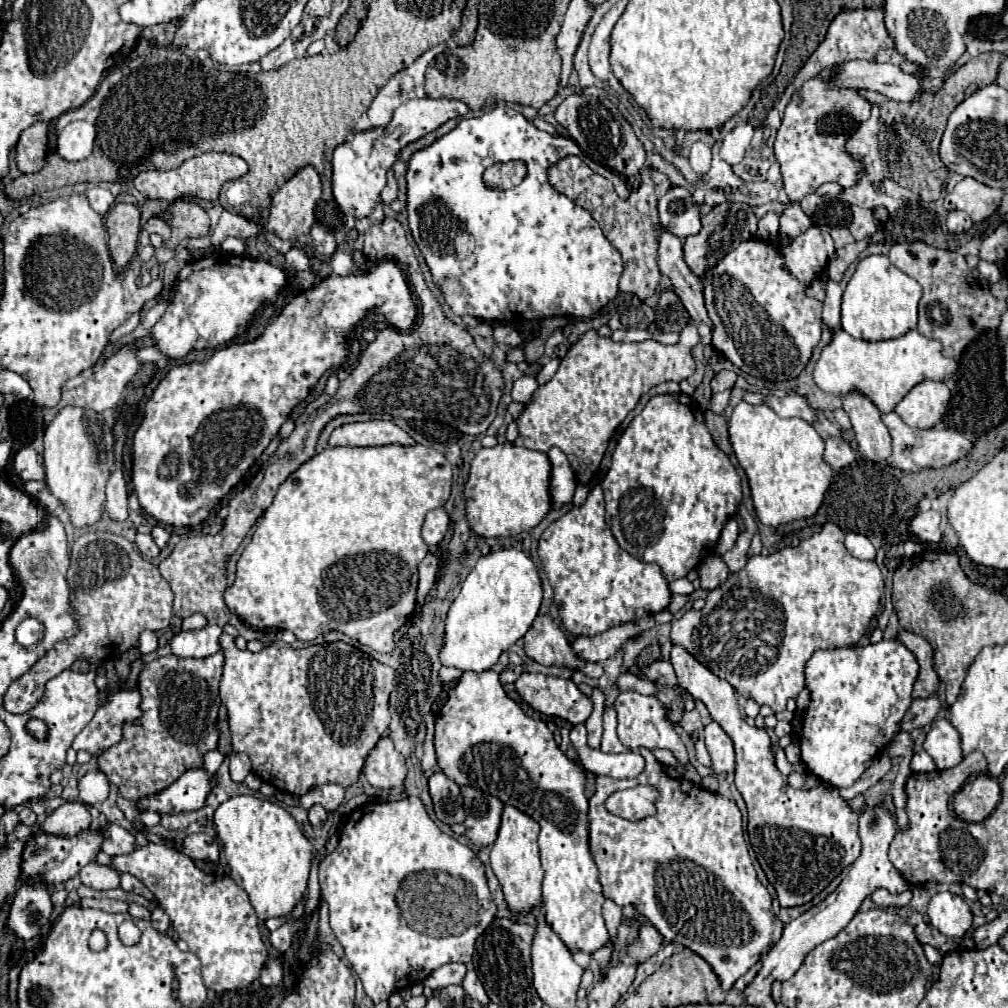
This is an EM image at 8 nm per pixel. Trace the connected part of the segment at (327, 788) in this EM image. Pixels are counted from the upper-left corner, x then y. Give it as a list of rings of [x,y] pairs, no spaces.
[[[325,784],[321,788],[313,788],[313,792],[307,792],[305,796],[301,796],[301,806],[305,810],[309,810],[315,804],[321,804],[327,812],[335,812],[339,808],[339,804],[345,798],[345,788],[339,784]]]

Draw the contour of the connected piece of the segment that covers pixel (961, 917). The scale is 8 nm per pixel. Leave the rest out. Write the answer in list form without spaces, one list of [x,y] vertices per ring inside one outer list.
[[[951,892],[935,894],[927,912],[929,924],[947,938],[963,938],[973,922],[973,914],[965,900]]]

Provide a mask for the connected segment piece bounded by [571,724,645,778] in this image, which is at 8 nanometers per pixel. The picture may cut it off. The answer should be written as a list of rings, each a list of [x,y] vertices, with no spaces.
[[[577,724],[571,730],[571,744],[575,746],[585,770],[595,774],[595,776],[635,778],[645,770],[645,760],[643,760],[641,754],[635,754],[635,752],[605,754],[601,750],[591,750],[587,746],[587,728],[585,728],[585,724]]]

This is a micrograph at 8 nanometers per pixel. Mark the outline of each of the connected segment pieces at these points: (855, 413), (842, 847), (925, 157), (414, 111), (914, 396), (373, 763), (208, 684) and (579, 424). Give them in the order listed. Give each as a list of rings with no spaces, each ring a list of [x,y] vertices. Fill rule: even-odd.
[[[859,390],[845,394],[841,400],[843,400],[843,410],[849,414],[859,444],[859,452],[873,462],[887,460],[891,452],[891,440],[881,420],[879,408]]]
[[[675,644],[671,648],[669,662],[675,668],[679,686],[707,706],[711,718],[735,744],[735,786],[747,804],[749,842],[767,880],[777,890],[781,908],[809,904],[861,854],[861,840],[857,836],[859,816],[841,800],[839,790],[829,784],[819,784],[813,790],[795,790],[789,786],[787,776],[783,776],[775,766],[767,732],[749,726],[741,718],[735,690],[729,682],[721,680],[697,662],[683,646]]]
[[[999,52],[979,54],[977,58],[971,58],[967,64],[959,66],[953,72],[953,76],[949,76],[949,80],[943,84],[941,92],[937,92],[937,96],[921,96],[917,102],[911,102],[911,104],[885,100],[885,96],[881,96],[879,92],[859,90],[859,94],[867,102],[881,106],[879,142],[881,142],[881,148],[887,152],[887,160],[891,162],[889,168],[893,170],[893,180],[897,184],[913,190],[923,200],[939,198],[941,186],[949,174],[945,164],[939,158],[939,142],[941,142],[947,118],[957,104],[961,104],[973,92],[985,88],[997,80],[999,66],[1003,60],[1005,60],[1005,56]]]
[[[425,96],[419,100],[407,100],[405,104],[401,104],[393,112],[389,126],[355,132],[347,142],[337,146],[333,152],[333,196],[339,208],[345,214],[351,214],[355,218],[365,218],[373,214],[375,206],[381,202],[381,192],[387,186],[387,172],[393,168],[401,150],[407,144],[437,130],[447,120],[465,116],[467,110],[469,110],[467,104],[463,104],[461,100],[449,100],[449,98],[433,100]]]
[[[925,380],[917,384],[897,406],[901,420],[919,430],[931,430],[947,414],[951,392],[943,382]]]
[[[381,738],[367,756],[363,774],[371,786],[389,790],[403,784],[407,776],[407,764],[405,758],[393,748],[393,742],[389,738]]]
[[[217,652],[203,660],[195,658],[177,658],[173,654],[157,658],[153,662],[143,664],[139,674],[137,690],[141,694],[141,716],[133,722],[123,724],[123,740],[111,748],[107,748],[99,758],[97,766],[107,776],[111,784],[119,788],[119,794],[127,800],[139,802],[141,798],[153,796],[169,788],[185,770],[201,766],[205,752],[217,748],[217,710],[219,710],[219,678],[223,668],[223,654]]]
[[[687,324],[681,334],[679,342],[673,346],[659,344],[655,340],[645,340],[645,342],[613,342],[611,338],[603,338],[597,334],[597,330],[587,330],[583,332],[577,342],[569,348],[567,356],[561,360],[557,374],[545,384],[539,386],[537,392],[533,394],[533,400],[525,406],[525,412],[517,420],[519,424],[519,438],[515,440],[517,446],[529,448],[529,450],[539,450],[547,452],[551,446],[561,448],[577,476],[577,482],[587,484],[599,470],[599,464],[603,460],[603,454],[607,450],[607,444],[611,436],[615,434],[617,426],[627,418],[627,414],[637,406],[637,400],[649,392],[653,386],[673,380],[681,382],[693,376],[695,372],[695,358],[693,358],[693,348],[701,342],[701,336],[693,324]]]

